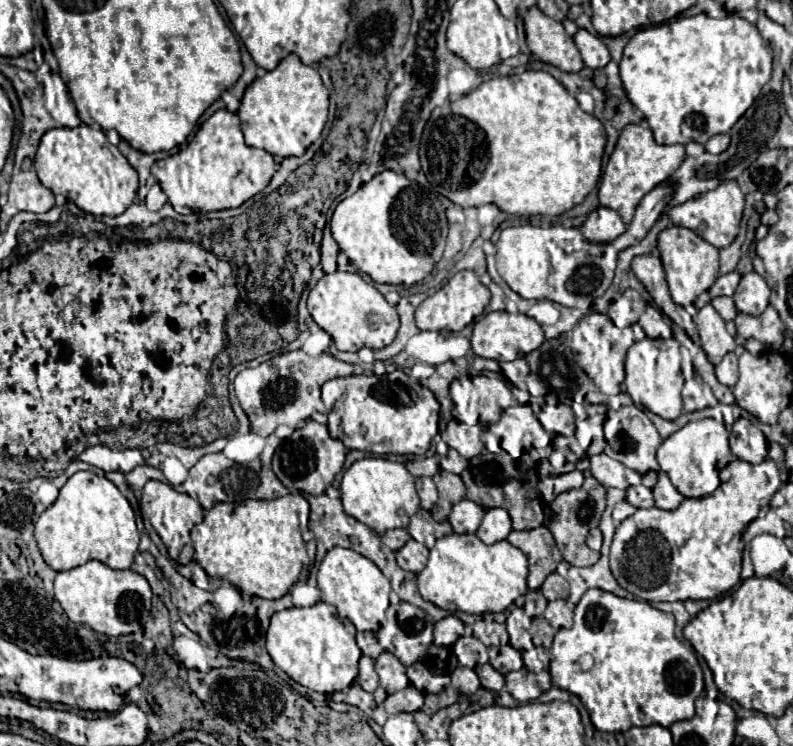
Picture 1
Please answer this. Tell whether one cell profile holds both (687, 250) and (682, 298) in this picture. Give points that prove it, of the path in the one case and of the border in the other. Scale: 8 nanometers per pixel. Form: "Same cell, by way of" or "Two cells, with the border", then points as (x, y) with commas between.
Same cell, by way of (692, 272), (683, 298)

